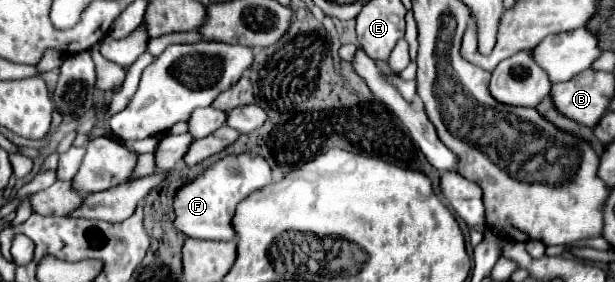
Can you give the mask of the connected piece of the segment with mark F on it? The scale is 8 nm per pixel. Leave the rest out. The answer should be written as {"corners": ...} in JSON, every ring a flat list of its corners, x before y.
{"corners":[[248,152,238,156,224,156,222,160,214,162,204,172,200,172,192,182,176,190,172,204,176,214,174,226,182,234,198,240,218,240,218,242,234,240,232,216,236,204,254,190,268,186,270,182,272,182,270,166,262,156,252,156]]}

